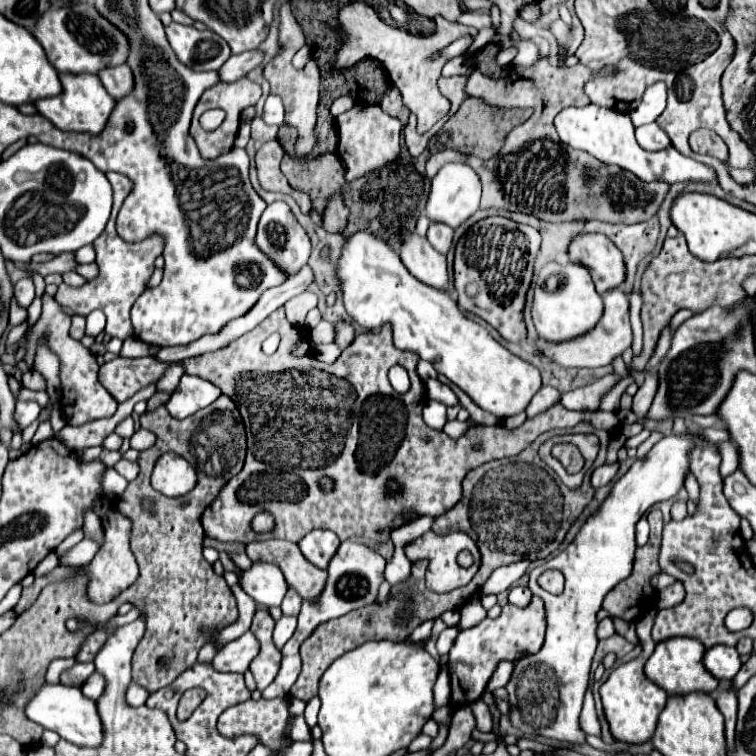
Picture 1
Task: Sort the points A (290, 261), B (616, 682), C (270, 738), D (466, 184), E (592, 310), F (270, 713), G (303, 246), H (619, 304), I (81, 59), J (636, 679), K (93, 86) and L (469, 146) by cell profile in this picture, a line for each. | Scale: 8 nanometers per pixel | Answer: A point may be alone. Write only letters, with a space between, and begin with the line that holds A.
A G
B J
C F
D
E
H
I
K
L

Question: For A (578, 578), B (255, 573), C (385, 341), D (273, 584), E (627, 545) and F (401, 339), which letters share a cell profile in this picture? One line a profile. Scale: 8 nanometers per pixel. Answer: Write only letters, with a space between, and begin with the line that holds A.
A E
B D
C
F

